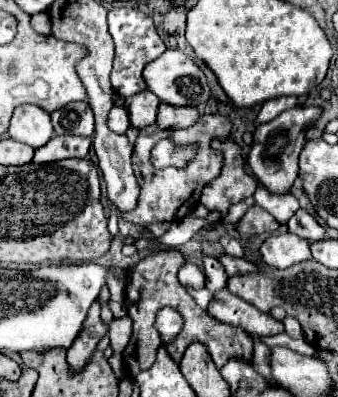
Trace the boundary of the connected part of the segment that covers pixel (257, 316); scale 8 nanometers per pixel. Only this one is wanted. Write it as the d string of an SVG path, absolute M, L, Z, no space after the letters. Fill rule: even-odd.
M228 289L214 293L214 301L210 303L208 313L222 323L242 327L250 335L284 333L284 323L280 319L274 319L270 313L258 311L248 301L238 299L238 295L232 295Z

